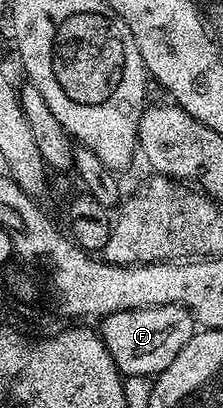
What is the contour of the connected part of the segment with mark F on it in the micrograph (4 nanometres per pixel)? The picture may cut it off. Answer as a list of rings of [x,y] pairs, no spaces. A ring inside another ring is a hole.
[[[162,304],[156,308],[134,308],[109,314],[98,321],[97,331],[123,376],[150,376],[154,378],[165,371],[169,362],[173,362],[173,358],[177,358],[177,354],[181,354],[181,350],[195,335],[197,325],[194,316],[187,308],[182,308],[180,304]]]

